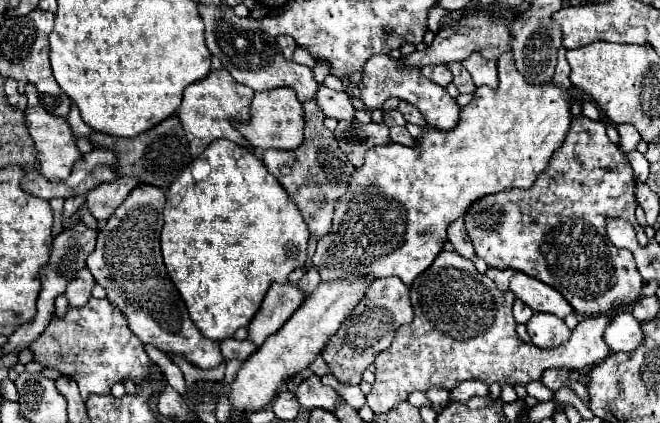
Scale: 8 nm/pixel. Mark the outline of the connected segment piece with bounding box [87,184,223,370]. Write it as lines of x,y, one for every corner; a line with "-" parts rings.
141,184
135,188
101,228
97,248
87,258
87,268
97,284
107,288
107,298
123,310
131,332
135,332
143,344
151,344
167,356
181,356
197,368
211,370
223,360
219,342
207,340
195,328
161,260
159,234
163,228
163,206
165,194
157,186

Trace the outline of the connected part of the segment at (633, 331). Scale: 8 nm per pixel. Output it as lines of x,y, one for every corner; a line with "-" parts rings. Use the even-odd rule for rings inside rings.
623,312
611,320
603,338
613,352
631,352
641,346
643,330
629,312

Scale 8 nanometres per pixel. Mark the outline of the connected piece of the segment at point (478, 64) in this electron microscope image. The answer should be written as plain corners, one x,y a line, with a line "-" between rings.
473,52
461,64
471,74
475,86
483,86
483,84
487,84
491,88
497,86
497,64
495,64
495,60
487,60
483,54

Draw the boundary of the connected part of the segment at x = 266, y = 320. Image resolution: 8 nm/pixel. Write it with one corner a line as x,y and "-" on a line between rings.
273,282
265,294
265,300
249,324
249,340
261,346
267,336
275,334
289,316
301,306
303,290
297,284

